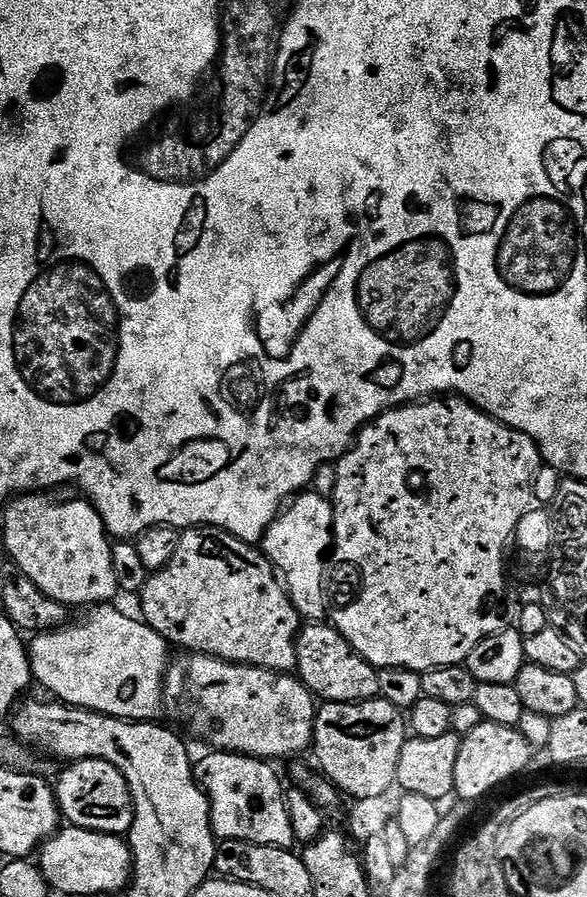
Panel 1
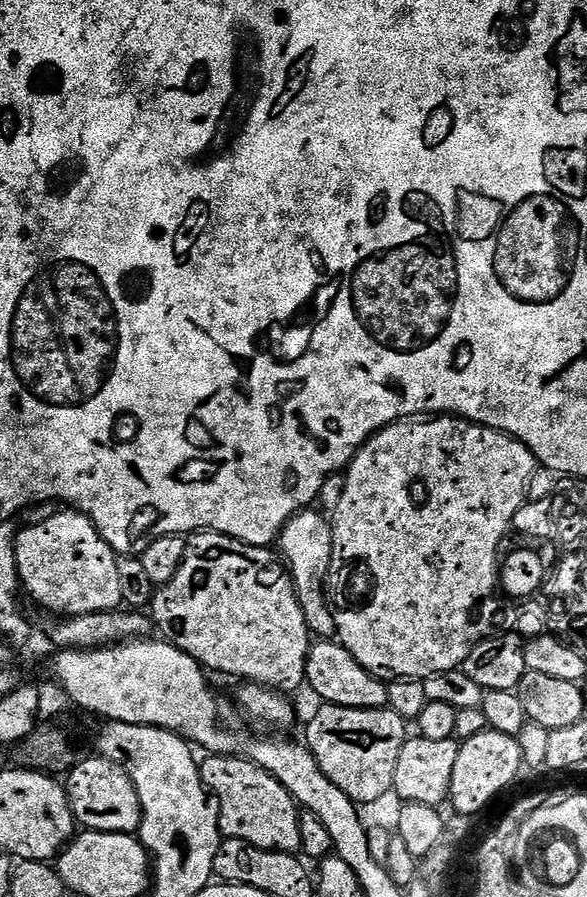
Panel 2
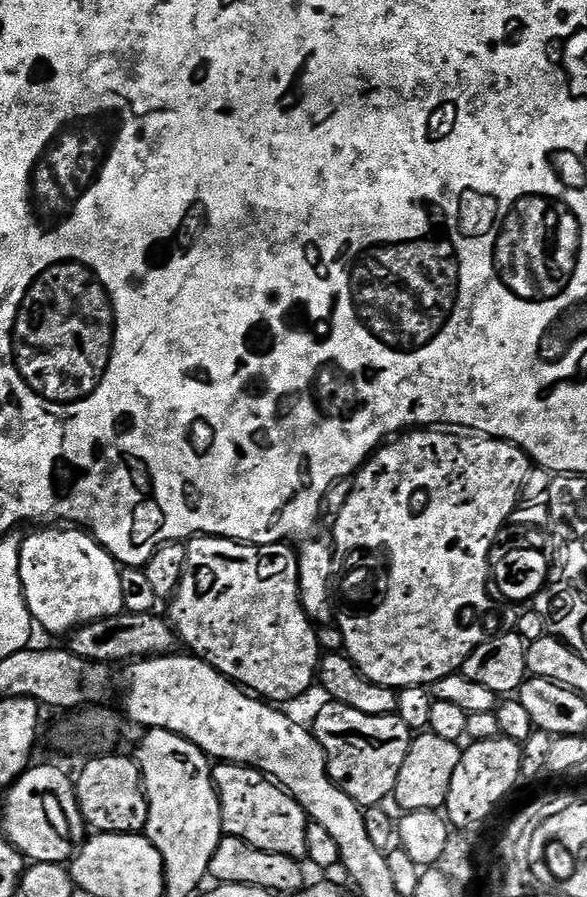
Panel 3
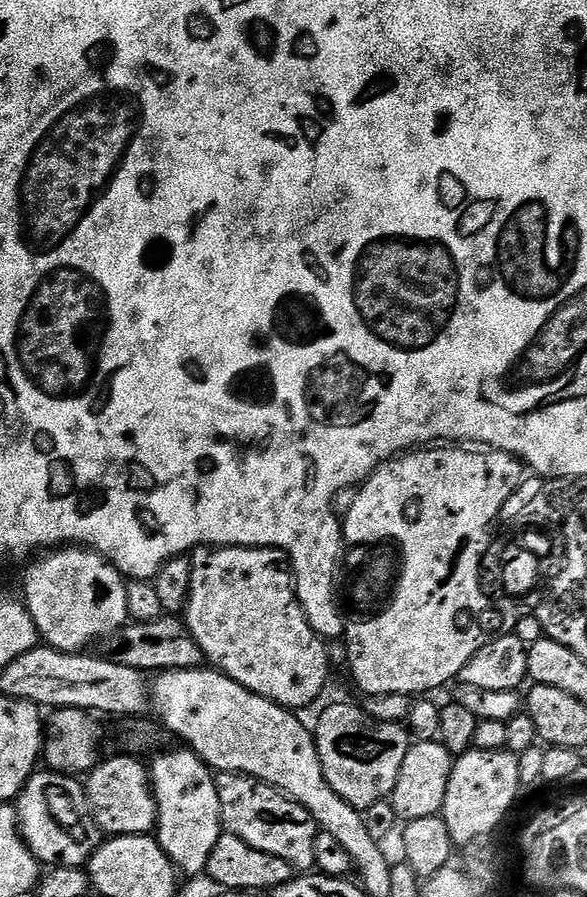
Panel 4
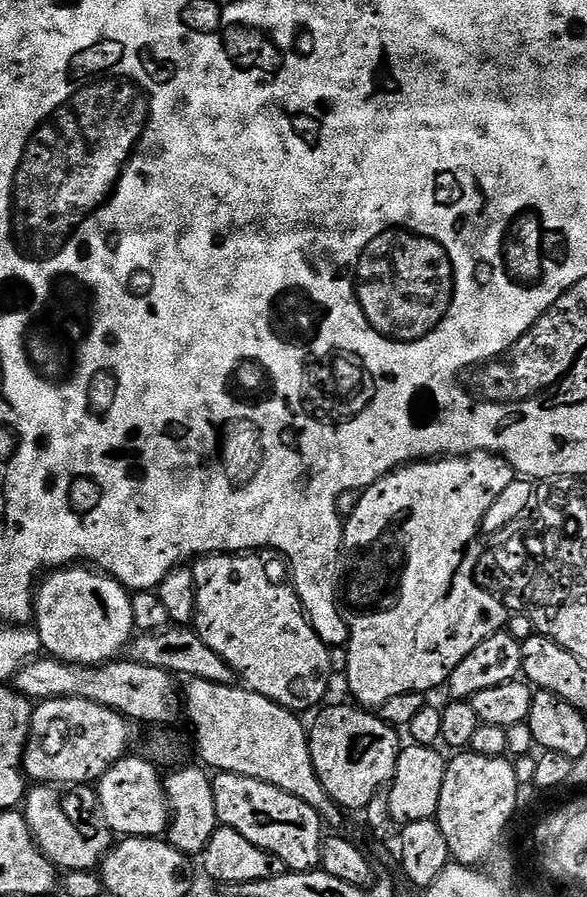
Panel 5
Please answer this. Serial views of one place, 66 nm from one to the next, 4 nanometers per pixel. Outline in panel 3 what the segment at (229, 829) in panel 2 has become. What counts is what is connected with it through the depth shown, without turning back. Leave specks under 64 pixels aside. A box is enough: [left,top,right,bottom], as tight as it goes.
[212,763,309,861]

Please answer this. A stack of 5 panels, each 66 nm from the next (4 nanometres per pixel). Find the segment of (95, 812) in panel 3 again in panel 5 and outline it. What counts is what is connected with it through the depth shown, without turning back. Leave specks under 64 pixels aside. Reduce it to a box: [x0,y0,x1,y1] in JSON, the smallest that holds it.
[95,755,170,838]

